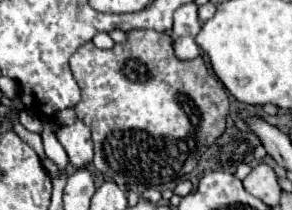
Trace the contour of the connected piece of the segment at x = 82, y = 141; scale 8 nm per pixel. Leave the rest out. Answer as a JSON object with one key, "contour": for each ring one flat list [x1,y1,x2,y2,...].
{"contour":[[76,121,74,125,68,125,68,127,60,127,58,129,58,141,66,149,70,163,76,169,88,167,92,163,90,129,82,121]]}

